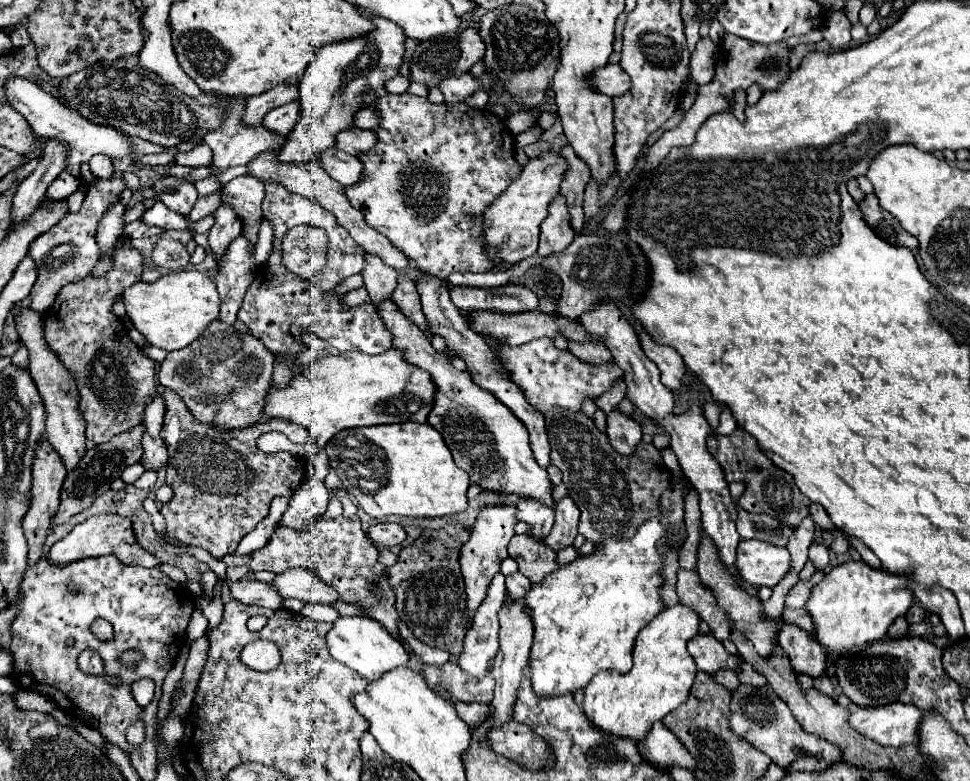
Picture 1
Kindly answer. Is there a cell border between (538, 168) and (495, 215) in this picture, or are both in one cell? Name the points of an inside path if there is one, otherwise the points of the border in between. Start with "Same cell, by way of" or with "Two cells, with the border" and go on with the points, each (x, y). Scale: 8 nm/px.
Same cell, by way of (502, 209)

